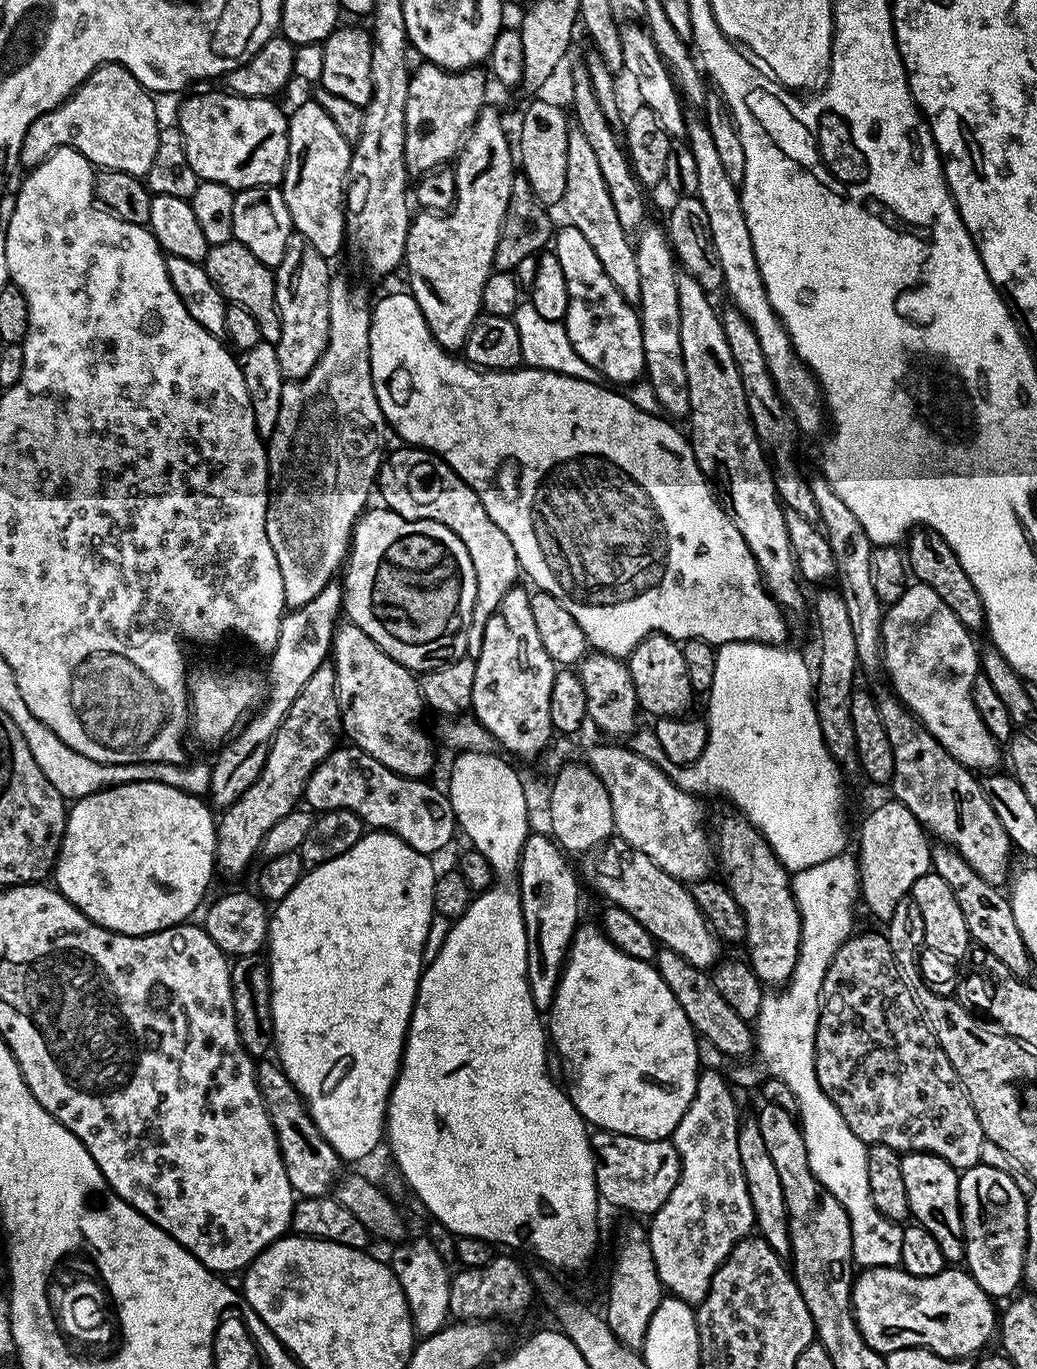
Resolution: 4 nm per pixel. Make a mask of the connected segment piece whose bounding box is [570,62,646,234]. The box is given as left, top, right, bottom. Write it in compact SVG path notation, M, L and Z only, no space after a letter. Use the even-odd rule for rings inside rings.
M576 62L572 68L570 116L575 127L580 128L582 134L586 134L589 145L598 158L598 167L602 169L602 179L606 182L606 190L610 190L610 202L614 202L614 211L618 214L618 222L622 222L622 226L630 234L635 233L645 223L644 195L646 192L636 175L632 173L632 164L628 160L628 153L622 145L617 129L612 128L610 122L606 122L606 114L603 113L602 106L598 103L598 97L594 94L594 86L590 82L588 68L583 62Z

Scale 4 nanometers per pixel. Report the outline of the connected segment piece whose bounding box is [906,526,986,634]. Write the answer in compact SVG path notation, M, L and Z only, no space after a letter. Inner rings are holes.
M917 526L908 533L907 544L906 563L911 575L919 583L930 586L930 590L934 590L934 594L938 594L938 598L942 598L942 602L946 602L946 606L954 610L954 618L958 618L958 622L962 622L962 626L966 626L969 632L979 633L979 628L981 631L986 624L984 603L978 590L974 590L974 582L970 582L970 574L962 570L962 562L958 562L954 550L950 550L942 534L932 528Z

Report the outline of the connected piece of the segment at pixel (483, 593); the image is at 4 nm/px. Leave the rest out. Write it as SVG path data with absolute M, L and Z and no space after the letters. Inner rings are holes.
M400 446L397 452L389 451L378 473L378 496L379 492L384 499L381 500L383 507L394 514L407 520L437 520L462 538L462 546L466 546L466 554L470 554L476 579L474 610L466 629L466 646L469 656L479 656L486 622L494 610L498 610L505 594L517 587L519 580L516 579L522 576L518 554L514 554L510 538L506 538L498 522L486 514L486 506L482 506L472 487L435 452L426 448Z

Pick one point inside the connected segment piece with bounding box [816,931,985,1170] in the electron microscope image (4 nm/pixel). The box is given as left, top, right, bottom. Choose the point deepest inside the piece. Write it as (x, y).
(876, 1058)

